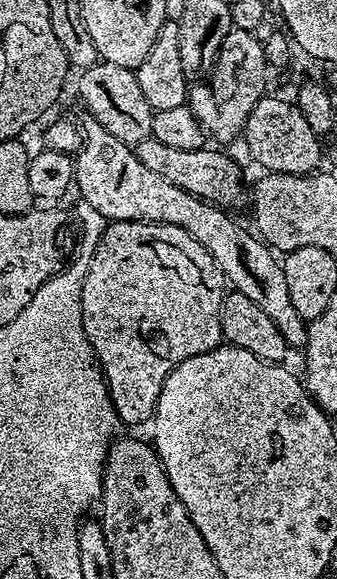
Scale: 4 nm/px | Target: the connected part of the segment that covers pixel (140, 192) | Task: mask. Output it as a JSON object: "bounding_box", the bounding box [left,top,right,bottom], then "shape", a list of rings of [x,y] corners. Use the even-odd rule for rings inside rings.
{"bounding_box":[74,119,309,350],"shape":[[[88,119],[85,122],[85,125],[82,125],[82,144],[74,157],[76,162],[74,189],[75,192],[80,192],[79,200],[90,203],[90,207],[94,207],[94,211],[99,211],[104,216],[105,222],[108,223],[153,221],[182,227],[182,231],[194,235],[194,239],[198,239],[198,243],[202,243],[202,247],[206,247],[206,251],[210,251],[210,259],[214,259],[214,263],[220,268],[225,282],[235,292],[246,295],[246,299],[250,299],[253,303],[258,303],[258,307],[262,307],[262,311],[266,311],[266,315],[270,315],[270,319],[274,319],[274,327],[278,327],[278,331],[282,331],[282,339],[286,339],[289,350],[303,350],[304,344],[308,342],[309,322],[304,321],[298,315],[294,303],[290,300],[290,291],[286,288],[284,267],[278,260],[277,254],[265,245],[251,228],[243,229],[228,214],[231,212],[225,211],[221,206],[201,201],[200,198],[190,195],[185,189],[180,189],[174,183],[170,183],[161,173],[148,170],[143,166],[142,159],[138,159],[133,146],[114,139],[114,135],[110,135],[110,131],[103,129],[96,121]]]}

